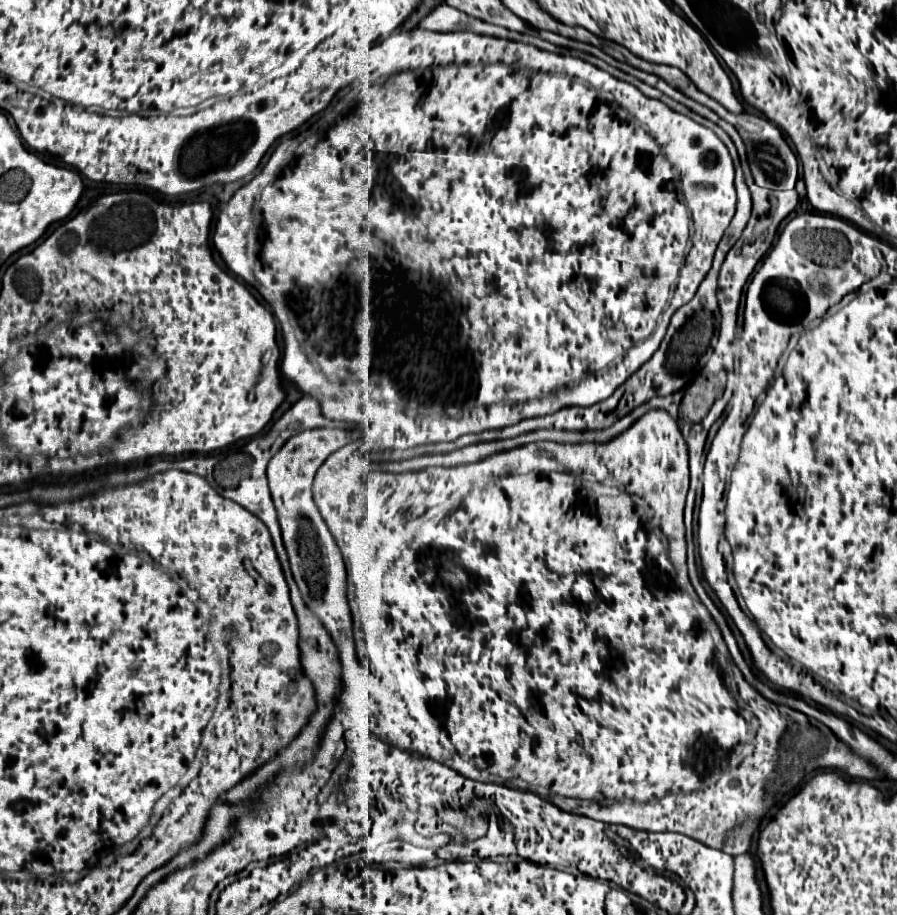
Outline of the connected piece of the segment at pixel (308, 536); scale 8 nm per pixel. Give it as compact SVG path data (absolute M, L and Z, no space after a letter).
M310 429L294 435L268 463L268 481L272 501L278 513L284 547L288 553L294 581L304 597L308 609L328 629L330 637L354 637L352 617L346 599L346 569L340 549L322 521L312 501L312 479L316 469L326 461L328 455L348 443L348 431L342 429Z

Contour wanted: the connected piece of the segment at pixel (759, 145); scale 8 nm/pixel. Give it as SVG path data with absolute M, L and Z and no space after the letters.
M696 89L696 93L698 95L694 95L692 99L698 97L696 99L698 103L710 107L724 121L732 123L738 129L738 133L740 133L740 137L742 137L742 141L746 145L746 151L748 151L748 161L750 161L750 169L752 169L752 175L754 175L756 185L766 187L766 189L794 189L796 177L798 177L798 159L792 153L792 149L788 147L782 131L772 121L768 121L764 117L758 117L758 115L750 115L750 113L740 113L740 115L728 113L716 99L708 97L706 93L700 93L698 89Z

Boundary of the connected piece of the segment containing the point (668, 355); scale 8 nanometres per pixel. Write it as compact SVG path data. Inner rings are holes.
M740 173L740 177L736 175L736 191L738 191L738 205L736 205L736 215L732 219L732 225L726 229L716 255L714 255L714 263L712 269L708 271L706 279L700 283L700 289L696 291L696 297L680 307L670 321L670 327L666 331L664 341L660 343L660 349L652 355L652 359L648 361L648 365L644 365L644 369L638 369L636 373L632 373L632 377L628 377L628 381L624 385L620 385L620 389L616 389L616 393L612 393L612 397L608 401L596 403L592 407L564 407L548 417L536 417L536 419L524 419L512 427L502 427L502 429L492 429L492 431L482 431L482 433L474 433L474 435L462 435L460 439L452 441L452 443L436 443L436 445L422 445L420 451L422 455L432 455L432 453L448 453L460 447L466 447L470 443L480 443L480 441L494 441L494 439L506 439L506 437L516 437L528 431L536 431L536 429L560 429L560 431L594 431L594 429L606 429L610 425L614 425L614 421L622 419L626 413L630 413L632 409L636 409L638 405L650 401L652 397L662 397L662 395L672 395L676 391L680 391L684 385L688 385L694 375L698 373L700 367L700 353L704 355L710 347L710 341L714 337L714 331L718 329L718 319L720 319L720 309L718 309L718 301L716 301L716 279L718 279L718 271L720 265L726 257L726 253L730 251L730 247L738 241L742 229L748 223L750 217L750 191L744 183L744 177Z

